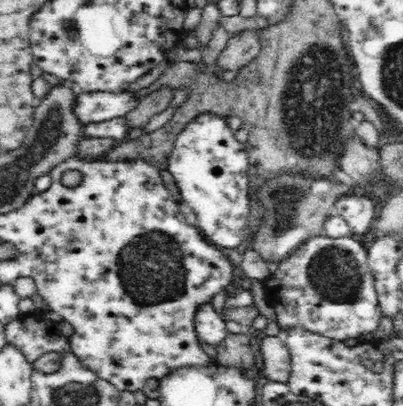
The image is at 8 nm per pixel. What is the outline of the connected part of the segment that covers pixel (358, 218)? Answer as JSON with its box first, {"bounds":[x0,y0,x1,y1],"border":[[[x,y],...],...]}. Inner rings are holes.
{"bounds":[336,195,374,234],"border":[[[362,195],[343,196],[336,210],[355,234],[365,233],[374,217],[374,202]]]}

